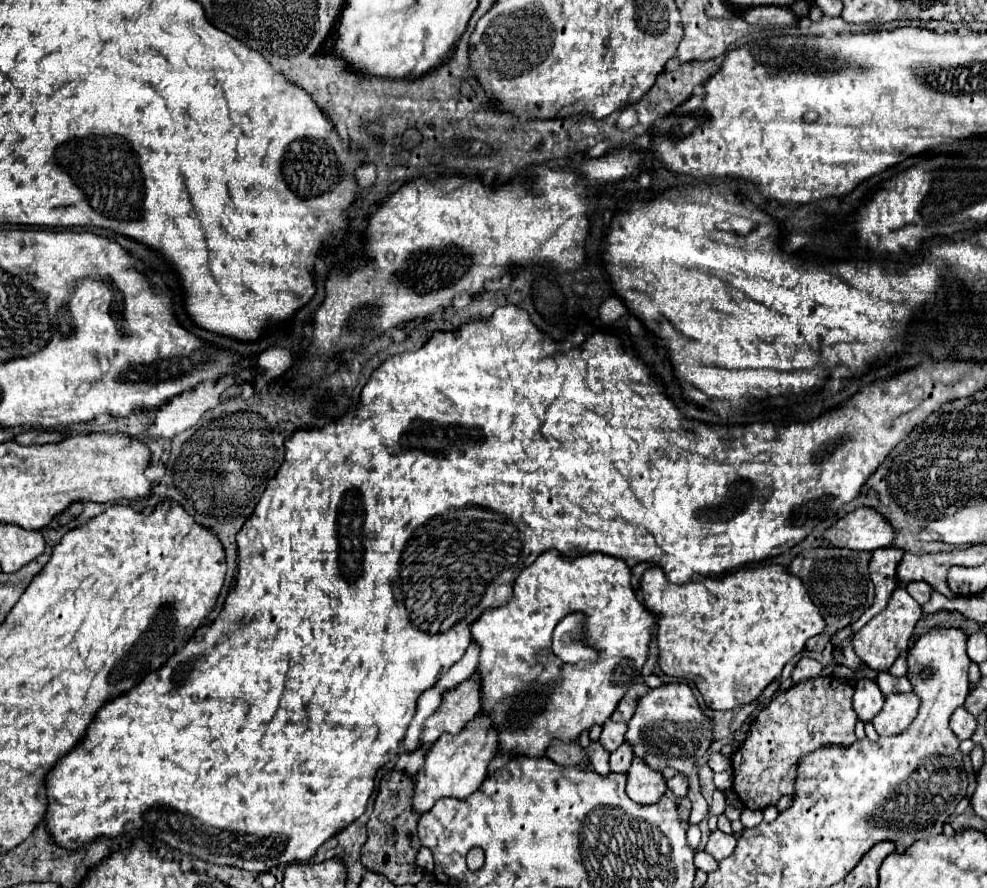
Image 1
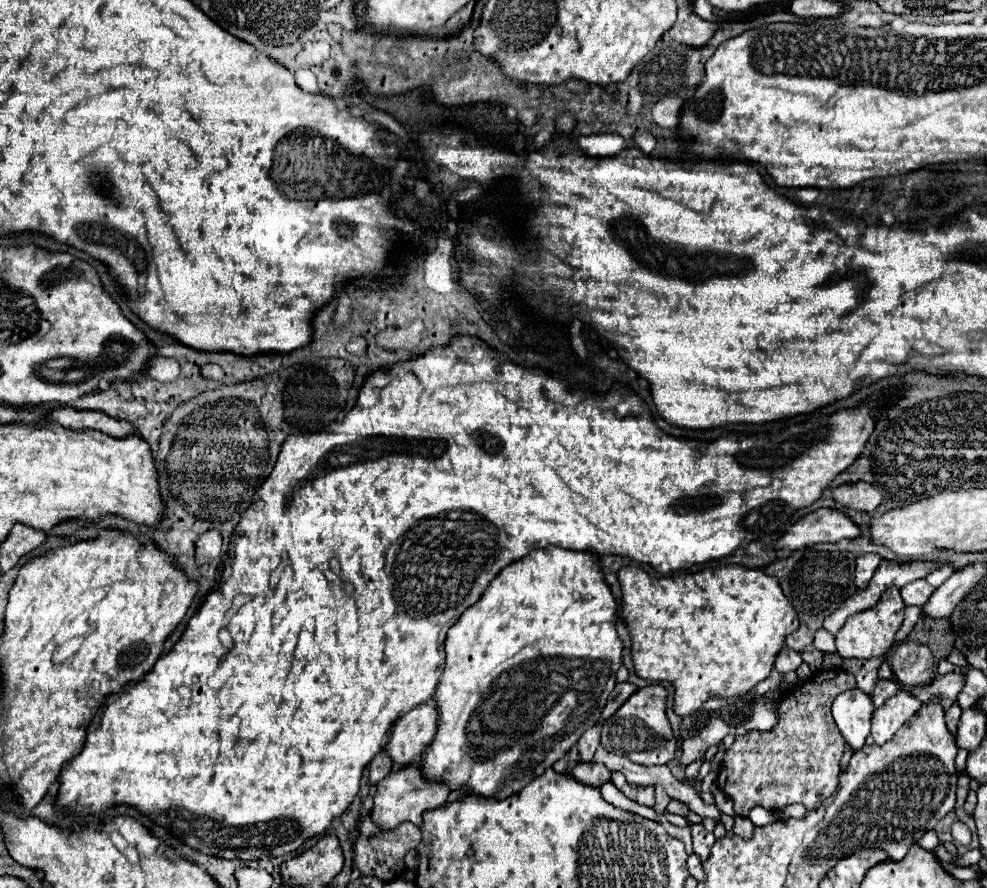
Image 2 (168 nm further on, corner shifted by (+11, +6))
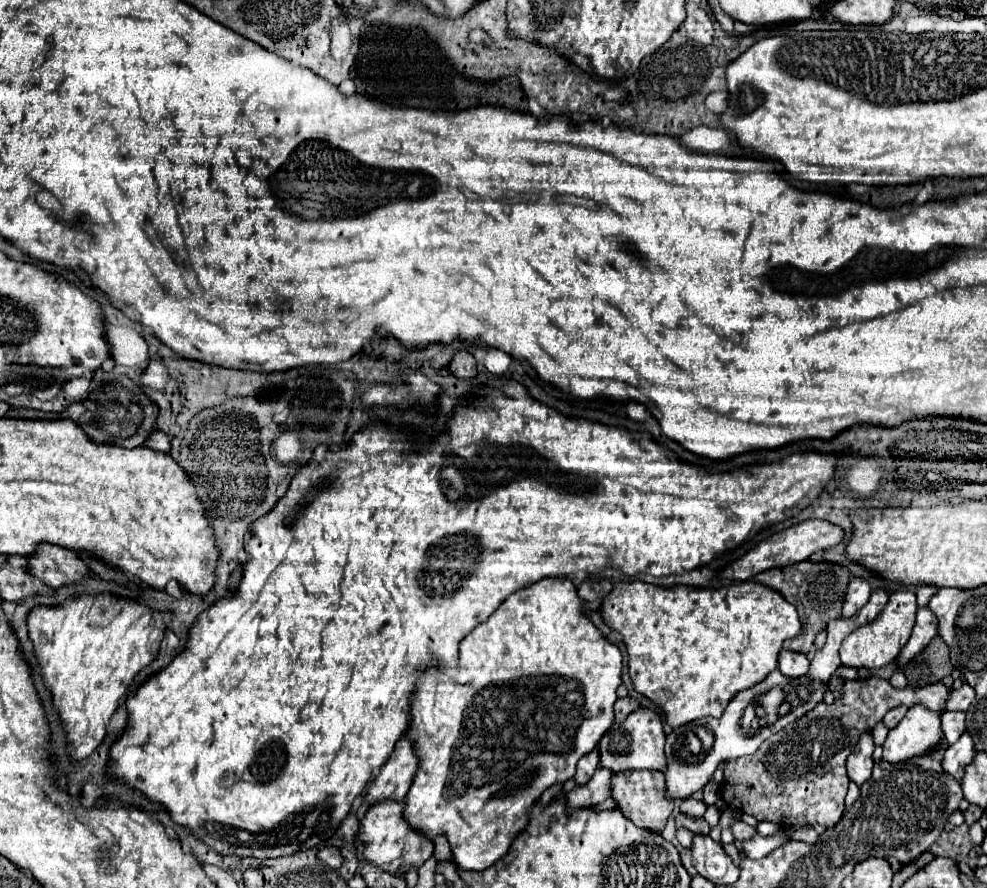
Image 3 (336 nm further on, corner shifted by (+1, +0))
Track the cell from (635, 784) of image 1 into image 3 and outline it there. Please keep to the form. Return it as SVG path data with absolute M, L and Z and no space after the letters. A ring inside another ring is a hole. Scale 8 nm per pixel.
M622 771L622 773L612 775L610 797L616 801L616 807L636 827L652 831L652 833L662 833L662 829L666 827L666 819L674 807L674 803L670 803L664 797L664 791L666 791L666 785L664 785L664 773L662 771Z

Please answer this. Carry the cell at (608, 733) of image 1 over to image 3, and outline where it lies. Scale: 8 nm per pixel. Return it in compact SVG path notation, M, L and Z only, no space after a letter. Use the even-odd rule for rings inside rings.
M594 749L590 755L584 755L580 761L578 761L578 771L574 775L574 781L578 785L584 785L590 781L590 777L594 775L594 771L598 769L598 763L600 763L600 755L598 751Z

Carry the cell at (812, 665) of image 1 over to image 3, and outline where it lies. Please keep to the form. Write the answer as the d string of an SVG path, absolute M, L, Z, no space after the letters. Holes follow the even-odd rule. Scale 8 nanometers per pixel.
M782 649L778 655L778 669L786 677L802 677L808 673L808 667L810 667L810 661L802 653Z

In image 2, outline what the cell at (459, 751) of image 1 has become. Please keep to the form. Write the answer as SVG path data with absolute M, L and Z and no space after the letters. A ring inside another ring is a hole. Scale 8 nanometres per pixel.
M420 765L392 771L378 783L378 793L374 797L374 807L372 807L372 821L382 829L394 829L404 821L412 821L414 825L420 825L422 813L442 805L448 799L448 795L450 795L450 789L444 787L442 781L432 781L424 777Z

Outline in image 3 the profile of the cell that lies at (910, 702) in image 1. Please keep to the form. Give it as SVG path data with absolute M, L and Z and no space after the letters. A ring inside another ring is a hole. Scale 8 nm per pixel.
M914 705L908 709L906 717L896 729L888 733L884 749L884 761L902 763L922 757L940 747L944 731L940 725L940 715L934 715L928 707Z

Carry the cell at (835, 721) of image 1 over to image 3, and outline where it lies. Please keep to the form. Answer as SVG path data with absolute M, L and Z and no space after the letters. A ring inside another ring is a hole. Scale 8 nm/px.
M872 677L860 681L846 681L842 699L832 705L818 703L812 711L784 727L762 743L762 747L748 757L726 761L722 779L722 799L728 807L756 817L758 821L772 821L782 827L814 825L834 827L842 811L850 781L844 769L848 755L858 743L858 737L872 731L886 711L898 705L924 705L934 713L942 713L950 689L942 683L924 687L894 689L886 679Z

